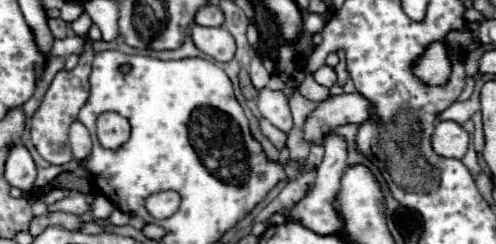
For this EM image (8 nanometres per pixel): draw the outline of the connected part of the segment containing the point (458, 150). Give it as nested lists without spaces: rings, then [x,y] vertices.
[[[439,121],[435,125],[431,141],[433,141],[433,151],[437,155],[461,159],[465,155],[465,151],[467,151],[469,135],[455,121]]]

